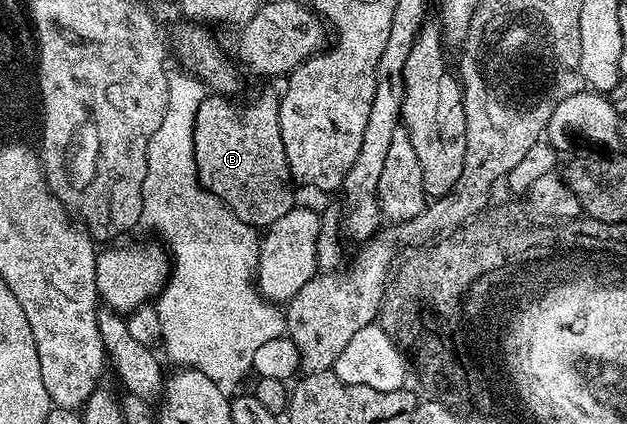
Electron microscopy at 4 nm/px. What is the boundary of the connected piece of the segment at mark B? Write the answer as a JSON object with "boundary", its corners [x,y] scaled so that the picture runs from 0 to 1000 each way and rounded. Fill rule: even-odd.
{"boundary":[[[416,212],[399,241],[372,238],[378,236],[365,226],[330,226],[324,236],[324,245],[317,245],[317,264],[311,278],[311,302],[308,304],[308,363],[314,387],[314,422],[317,422],[322,439],[337,450],[364,495],[375,500],[375,509],[381,509],[381,519],[388,519],[396,533],[405,538],[426,538],[434,524],[445,519],[445,509],[458,509],[458,500],[467,493],[470,483],[470,469],[467,469],[470,432],[467,410],[461,401],[461,389],[458,387],[458,358],[451,358],[451,321],[445,302],[445,255],[448,252],[448,233],[443,215]]]}

